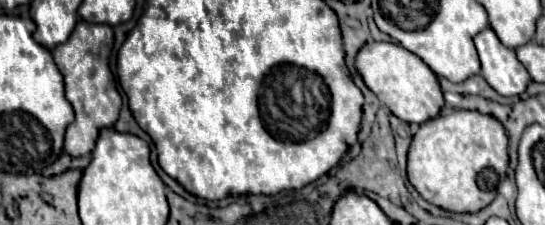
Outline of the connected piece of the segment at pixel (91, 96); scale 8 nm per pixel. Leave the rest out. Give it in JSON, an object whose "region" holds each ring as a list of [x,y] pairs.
{"region":[[[78,21],[70,39],[52,51],[56,65],[64,75],[66,99],[72,103],[76,111],[76,119],[68,125],[64,137],[64,151],[70,157],[90,155],[96,145],[98,131],[104,127],[112,127],[118,119],[122,99],[116,89],[114,75],[110,71],[112,45],[114,45],[114,33],[110,25],[94,25]]]}

